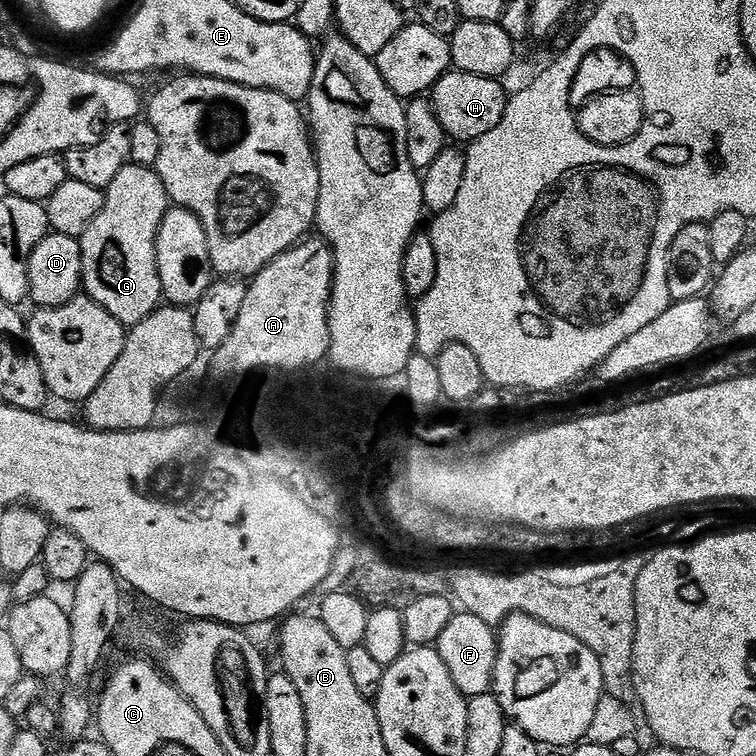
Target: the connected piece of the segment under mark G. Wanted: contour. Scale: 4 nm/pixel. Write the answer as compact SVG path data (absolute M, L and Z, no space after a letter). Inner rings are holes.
M127 164L104 192L104 205L79 237L82 250L82 288L93 302L104 307L122 325L131 326L146 319L164 300L158 278L156 239L170 201L155 167Z

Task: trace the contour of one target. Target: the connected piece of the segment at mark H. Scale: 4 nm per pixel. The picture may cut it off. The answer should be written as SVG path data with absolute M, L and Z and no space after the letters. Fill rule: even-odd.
M449 70L439 82L433 86L430 93L430 103L436 112L438 122L449 137L456 142L471 142L482 138L482 134L490 134L498 122L502 122L502 114L506 114L506 106L510 99L509 93L504 93L499 79L478 74L466 74Z

